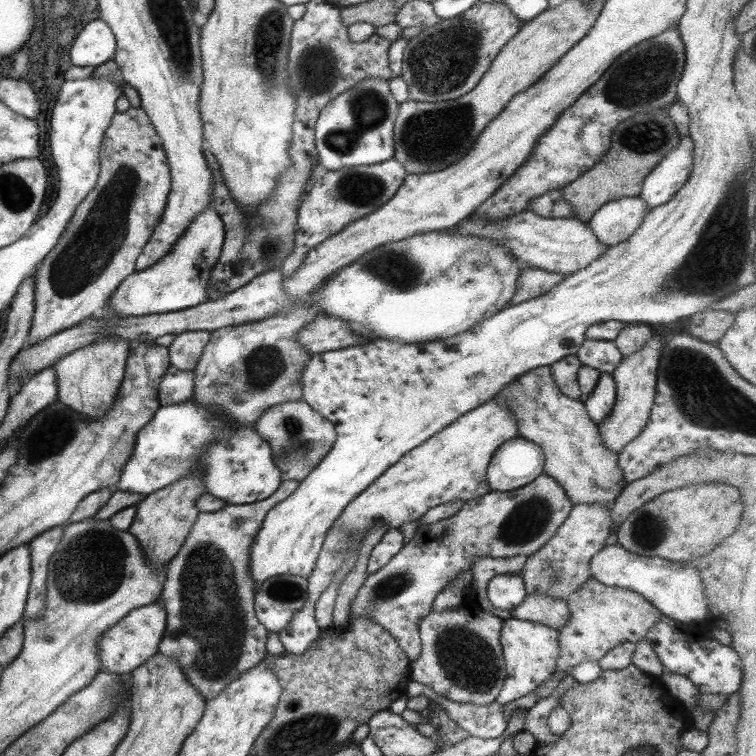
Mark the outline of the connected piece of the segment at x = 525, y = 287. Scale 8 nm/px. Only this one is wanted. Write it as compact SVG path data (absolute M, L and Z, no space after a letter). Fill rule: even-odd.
M524 266L517 279L514 295L510 304L519 304L525 300L537 298L549 292L566 275L561 273L548 273L537 267Z

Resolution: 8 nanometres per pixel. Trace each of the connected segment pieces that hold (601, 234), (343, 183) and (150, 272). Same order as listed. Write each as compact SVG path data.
M621 197L602 204L586 222L591 232L611 247L627 241L641 224L649 207L637 197Z
M393 157L365 167L345 166L337 170L321 171L298 205L294 247L279 268L282 276L293 274L302 265L309 250L326 238L338 234L348 224L384 206L401 187L405 175L405 169Z
M210 207L194 216L185 232L174 243L173 248L162 256L153 266L145 270L135 271L127 275L109 297L108 306L112 312L121 318L129 316L145 316L163 314L166 312L177 312L185 310L208 300L208 282L212 277L212 270L218 268L218 258L222 249L225 231L222 220Z

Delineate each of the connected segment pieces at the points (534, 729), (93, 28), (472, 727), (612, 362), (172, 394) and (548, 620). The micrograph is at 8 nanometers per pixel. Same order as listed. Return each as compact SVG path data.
M566 675L566 677L560 679L548 697L542 700L538 699L535 706L532 706L526 711L522 730L530 733L539 743L555 745L559 741L559 737L550 732L546 724L546 719L551 710L560 706L561 695L567 689L573 687L573 684L576 682L576 679L570 675Z
M98 18L87 22L72 42L69 59L73 66L99 67L112 60L116 42L111 29Z
M410 680L405 688L405 696L410 698L418 695L424 695L446 710L449 718L471 736L492 739L505 730L506 720L500 704L457 704L456 701L445 700L443 696L435 694L429 686Z
M584 339L575 356L583 366L596 368L600 373L612 373L622 359L616 344L606 340Z
M169 365L160 378L158 397L160 404L180 403L192 398L194 387L194 372L184 371Z
M526 595L523 603L505 615L517 620L537 622L558 631L565 626L570 614L565 601L551 599L545 595Z

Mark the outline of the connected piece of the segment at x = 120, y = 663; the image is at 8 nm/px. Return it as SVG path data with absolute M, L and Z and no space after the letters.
M149 604L126 612L115 624L107 627L96 638L96 655L101 669L125 677L137 666L143 665L150 656L158 652L158 646L165 632L166 614L158 605Z

